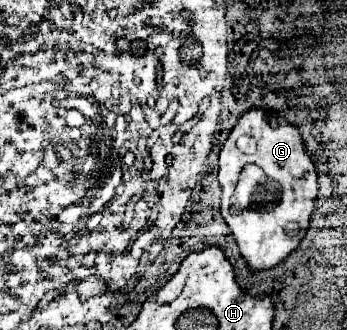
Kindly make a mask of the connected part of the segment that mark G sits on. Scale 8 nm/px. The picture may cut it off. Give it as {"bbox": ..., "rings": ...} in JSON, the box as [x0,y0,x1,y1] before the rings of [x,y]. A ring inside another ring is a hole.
{"bbox":[218,108,318,272],"rings":[[[262,108],[246,112],[230,132],[224,148],[220,150],[218,180],[222,186],[220,212],[226,224],[230,226],[232,236],[248,268],[252,272],[260,272],[284,262],[306,236],[310,216],[314,210],[314,200],[318,194],[316,170],[304,150],[298,128],[288,122],[282,122],[280,116],[272,116]],[[272,120],[280,120],[280,122],[272,122]],[[248,164],[260,166],[270,180],[280,184],[280,192],[274,192],[272,200],[236,202],[234,192],[240,180],[240,172]],[[274,200],[276,200],[276,210],[274,214],[268,214],[274,208],[272,204]]]}

